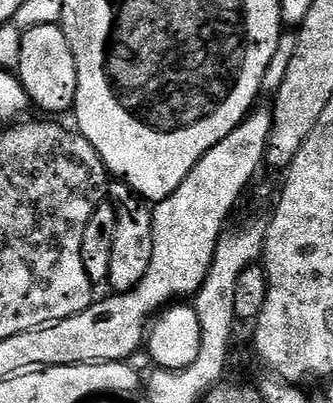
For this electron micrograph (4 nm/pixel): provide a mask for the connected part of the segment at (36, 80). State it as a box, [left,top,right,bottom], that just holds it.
[16,24,78,114]

